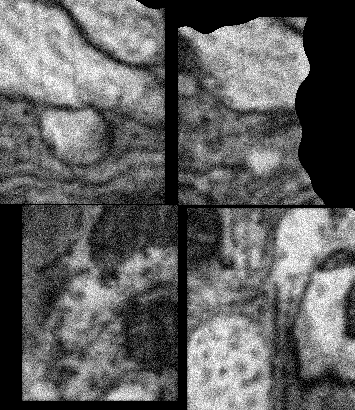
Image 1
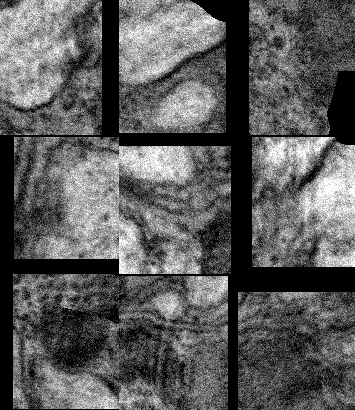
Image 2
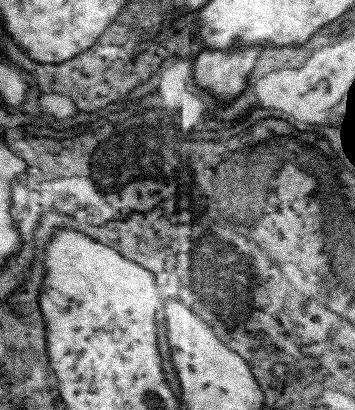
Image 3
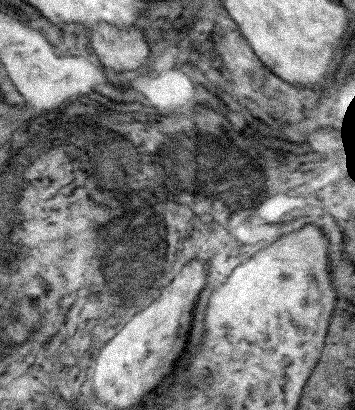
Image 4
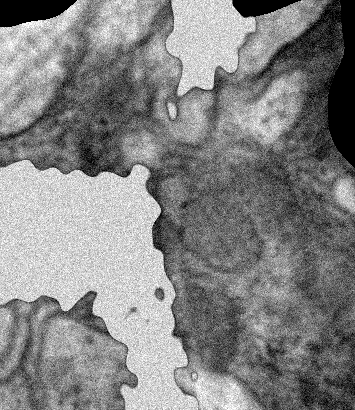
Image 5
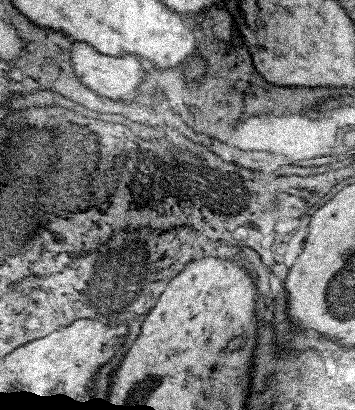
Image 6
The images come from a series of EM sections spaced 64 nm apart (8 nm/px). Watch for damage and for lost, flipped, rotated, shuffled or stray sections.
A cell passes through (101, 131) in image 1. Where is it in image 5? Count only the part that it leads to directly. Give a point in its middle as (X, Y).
(185, 118)

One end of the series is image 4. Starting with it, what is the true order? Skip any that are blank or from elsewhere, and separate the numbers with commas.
4, 3, 5, 2, 6, 1

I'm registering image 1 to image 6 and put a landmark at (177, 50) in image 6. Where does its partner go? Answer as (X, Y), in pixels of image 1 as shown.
(128, 91)

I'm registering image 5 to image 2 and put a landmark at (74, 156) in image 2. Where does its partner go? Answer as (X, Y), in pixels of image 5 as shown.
(82, 341)

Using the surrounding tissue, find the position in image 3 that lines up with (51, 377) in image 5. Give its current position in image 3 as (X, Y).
(66, 312)

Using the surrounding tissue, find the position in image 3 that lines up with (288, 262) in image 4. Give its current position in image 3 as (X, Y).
(68, 249)

